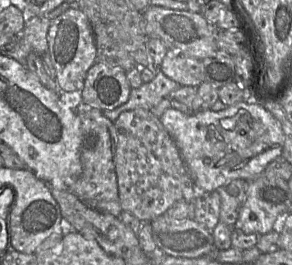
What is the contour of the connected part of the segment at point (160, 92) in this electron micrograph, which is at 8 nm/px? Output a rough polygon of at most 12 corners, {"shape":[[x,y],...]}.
{"shape":[[158,68],[152,81],[132,89],[127,102],[102,111],[114,122],[124,111],[151,111],[180,86]]}

